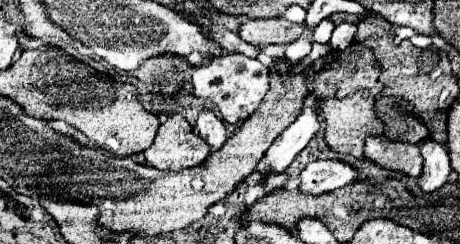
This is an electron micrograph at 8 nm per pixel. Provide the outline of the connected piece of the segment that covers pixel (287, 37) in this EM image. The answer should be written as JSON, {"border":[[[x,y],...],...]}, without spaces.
{"border":[[[245,19],[239,27],[239,37],[251,45],[293,43],[303,33],[305,25],[295,25],[287,19]]]}

